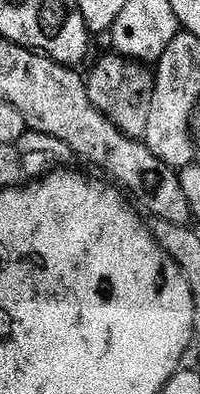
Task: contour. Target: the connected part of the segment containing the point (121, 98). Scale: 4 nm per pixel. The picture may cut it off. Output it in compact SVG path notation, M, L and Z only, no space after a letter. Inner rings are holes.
M110 54L92 69L91 76L86 76L88 101L92 108L99 110L121 133L139 141L147 135L151 102L155 92L155 75L150 66L129 59L126 55Z

